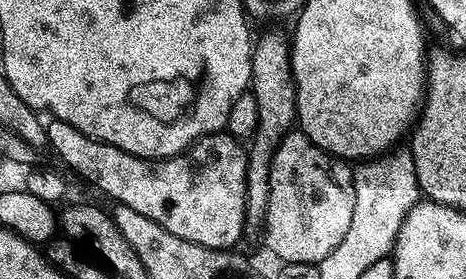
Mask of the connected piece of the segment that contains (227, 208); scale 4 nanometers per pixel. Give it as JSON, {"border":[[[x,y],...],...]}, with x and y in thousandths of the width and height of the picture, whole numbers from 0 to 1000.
{"border":[[[109,427],[97,455],[105,541],[116,541],[163,627],[178,631],[193,659],[204,659],[223,699],[238,703],[238,720],[264,731],[266,738],[283,738],[283,753],[292,753],[298,767],[309,767],[309,781],[326,781],[326,796],[352,810],[352,824],[361,824],[361,839],[378,839],[378,853],[395,853],[403,867],[421,867],[440,889],[494,896],[504,885],[502,871],[517,853],[519,832],[524,835],[528,817],[528,581],[532,545],[526,527],[517,530],[498,491],[485,487],[487,480],[431,487],[418,516],[408,520],[397,552],[358,559],[354,566],[315,566],[309,559],[285,559],[279,545],[266,541],[264,530],[225,516],[219,502],[195,502],[191,487],[185,487],[172,466],[163,466],[163,452],[155,452],[135,430]]]}

